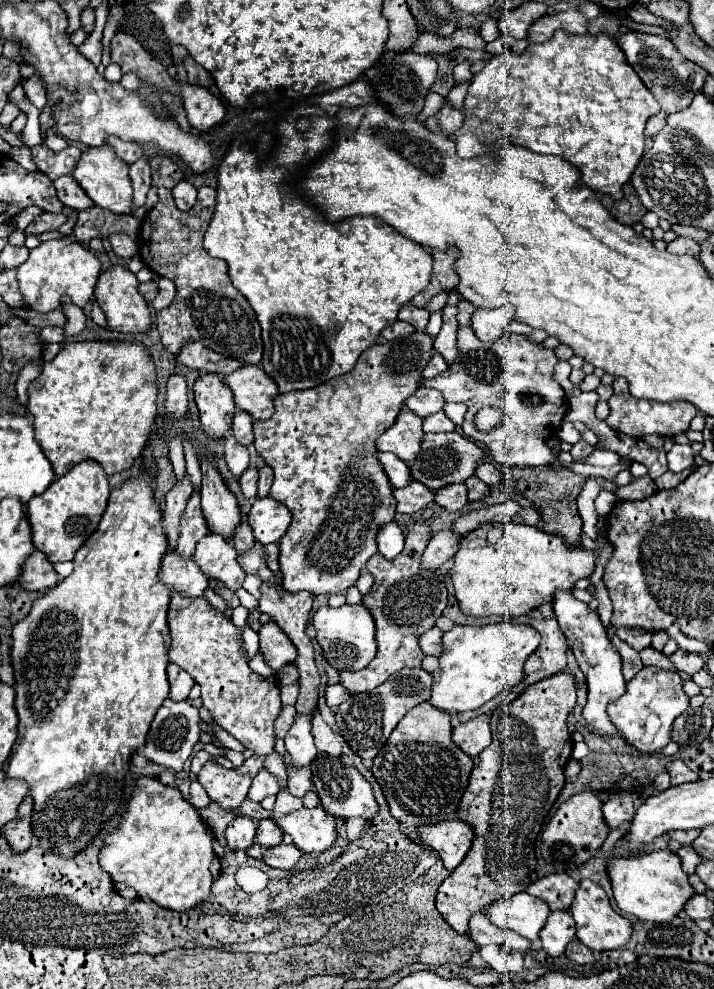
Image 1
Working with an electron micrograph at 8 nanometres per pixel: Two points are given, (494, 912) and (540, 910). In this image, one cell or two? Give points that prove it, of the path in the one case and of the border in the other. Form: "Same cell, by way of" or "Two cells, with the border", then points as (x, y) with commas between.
Same cell, by way of (540, 909)

